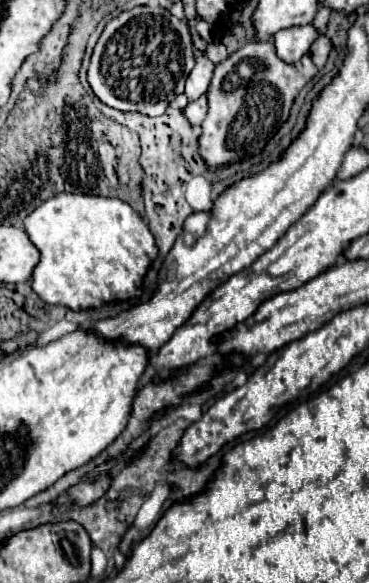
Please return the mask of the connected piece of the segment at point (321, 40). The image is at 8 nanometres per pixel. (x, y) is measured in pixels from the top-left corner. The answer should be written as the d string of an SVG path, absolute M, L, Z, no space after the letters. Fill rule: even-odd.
M318 36L310 46L310 58L318 68L324 68L328 62L328 54L332 52L332 40L326 36Z

